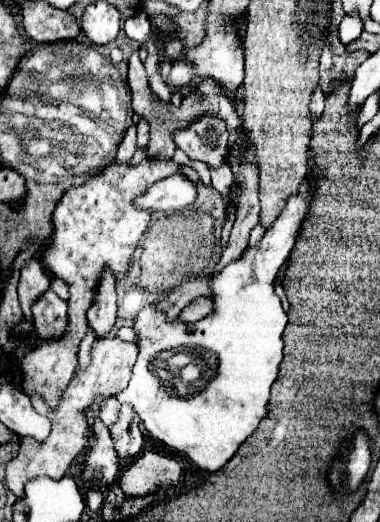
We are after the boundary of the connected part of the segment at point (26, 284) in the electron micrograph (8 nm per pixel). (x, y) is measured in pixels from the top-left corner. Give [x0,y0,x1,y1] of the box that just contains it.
[19,258,49,320]

